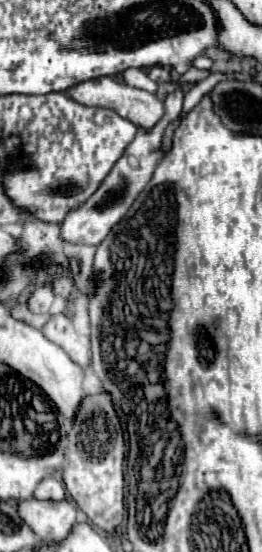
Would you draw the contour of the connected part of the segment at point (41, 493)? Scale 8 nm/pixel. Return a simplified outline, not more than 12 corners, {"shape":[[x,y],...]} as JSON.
{"shape":[[46,478],[34,492],[36,500],[66,500],[66,488]]}

